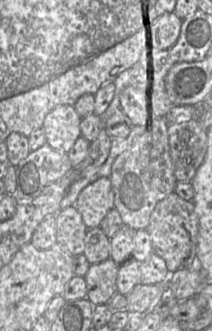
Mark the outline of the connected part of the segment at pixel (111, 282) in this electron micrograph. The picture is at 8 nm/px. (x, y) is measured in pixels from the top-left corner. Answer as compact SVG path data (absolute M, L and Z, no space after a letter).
M106 259L90 264L83 276L86 283L86 298L93 305L105 304L116 293L115 279L119 265Z

